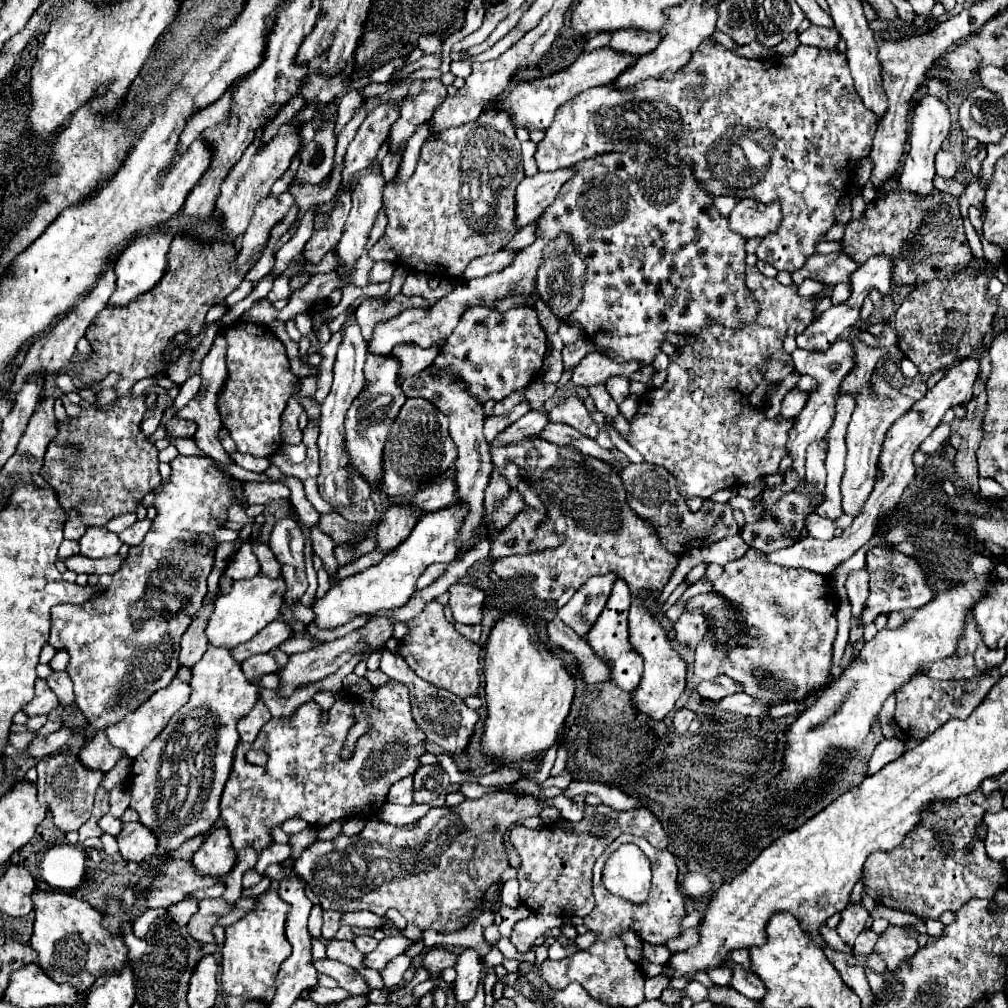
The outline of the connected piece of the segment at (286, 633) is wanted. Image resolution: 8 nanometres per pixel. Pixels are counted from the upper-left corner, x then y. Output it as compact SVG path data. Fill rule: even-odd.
M272 621L272 625L266 625L262 629L262 633L258 633L256 637L252 637L252 641L246 641L244 645L238 645L236 649L232 649L232 657L236 657L236 661L244 661L250 655L256 653L268 653L272 649L276 649L280 643L284 643L290 637L290 629L286 623L282 621Z

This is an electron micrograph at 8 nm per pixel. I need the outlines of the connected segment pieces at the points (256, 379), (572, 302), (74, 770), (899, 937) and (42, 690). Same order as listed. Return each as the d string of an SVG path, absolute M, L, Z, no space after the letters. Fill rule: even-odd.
M236 321L220 331L226 339L228 379L220 393L220 419L236 443L238 453L254 457L272 457L280 445L280 415L294 391L296 375L288 367L284 345L264 325Z
M560 233L548 249L544 249L544 261L538 267L538 295L548 305L554 317L562 321L564 315L572 313L576 305L582 301L582 285L584 285L584 261L578 257L576 249L572 249L572 241L568 241L566 233Z
M46 757L36 763L38 769L38 797L40 801L46 801L52 815L54 815L54 825L62 829L64 833L68 831L78 831L92 813L94 805L94 793L102 781L102 773L96 773L92 769L84 769L80 765L78 757ZM74 781L74 785L70 785Z
M890 925L882 935L880 939L876 941L876 947L874 947L880 955L884 955L886 959L886 981L888 985L894 985L894 973L898 969L898 965L902 961L906 961L908 957L912 957L918 949L918 941L914 937L910 937L904 927L896 927L896 925Z
M36 679L36 695L22 711L28 717L36 717L36 715L46 715L56 707L58 707L58 697L50 691L44 679Z

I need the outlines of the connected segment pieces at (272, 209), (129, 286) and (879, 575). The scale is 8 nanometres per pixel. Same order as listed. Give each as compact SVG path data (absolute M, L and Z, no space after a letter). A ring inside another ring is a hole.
M286 191L278 197L274 197L272 193L268 197L264 197L256 209L254 209L254 217L246 229L246 233L240 239L240 251L238 251L238 259L236 265L250 265L256 255L258 255L258 247L266 243L268 233L272 231L272 227L276 223L280 223L288 209L292 207L294 197Z
M148 233L148 235L138 235L116 259L116 291L112 293L108 305L126 305L140 297L142 293L150 291L166 273L168 269L168 251L170 251L172 235L166 233Z
M880 545L868 551L866 563L866 569L870 573L870 595L864 603L864 613L856 623L870 625L878 615L888 615L892 611L914 611L920 605L932 601L932 591L928 589L928 575L912 557L894 553L890 545Z

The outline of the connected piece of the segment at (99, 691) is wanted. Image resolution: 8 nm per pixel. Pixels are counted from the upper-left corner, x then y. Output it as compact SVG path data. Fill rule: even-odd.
M176 457L172 463L172 473L166 483L160 483L160 487L152 489L156 495L152 507L156 507L156 517L152 521L150 531L146 533L144 541L136 547L130 547L128 557L124 559L124 565L112 575L112 583L104 593L92 601L86 601L82 605L56 605L52 609L52 631L50 631L50 645L54 649L66 649L70 655L66 673L72 679L74 685L74 697L76 705L84 713L88 725L92 731L102 731L108 725L114 725L116 721L122 721L132 709L138 709L152 693L158 689L170 685L170 681L178 673L178 653L180 653L180 637L184 629L192 623L192 615L200 609L202 599L206 595L206 579L214 567L214 549L218 543L214 541L214 531L222 529L226 525L226 513L230 505L248 507L242 495L240 481L234 481L232 477L222 475L210 457ZM200 541L206 541L206 545L200 545ZM174 601L186 601L186 615L180 615L180 603L172 607ZM136 617L158 617L158 619L144 619L144 621L132 621ZM142 623L140 629L136 625ZM136 647L144 647L142 653L156 653L156 667L146 669L136 675L128 669L134 669L132 651Z

